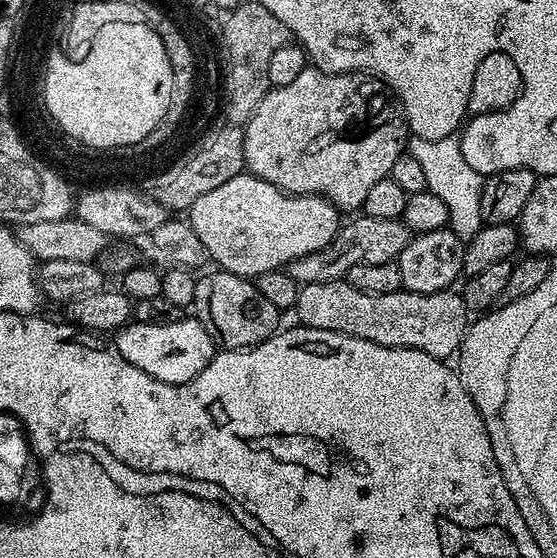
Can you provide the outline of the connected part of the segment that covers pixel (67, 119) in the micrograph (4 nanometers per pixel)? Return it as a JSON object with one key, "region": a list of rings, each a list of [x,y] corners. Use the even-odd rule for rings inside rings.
{"region":[[[109,18],[109,28],[105,28],[105,32],[101,32],[101,36],[97,36],[97,44],[93,44],[93,56],[89,56],[89,60],[85,60],[85,64],[65,64],[65,60],[47,60],[44,82],[45,112],[48,113],[49,119],[54,125],[58,124],[57,128],[62,133],[91,148],[131,146],[135,142],[143,142],[143,138],[147,138],[164,121],[172,102],[172,80],[171,62],[167,62],[167,50],[163,46],[160,34],[155,29],[148,28],[146,25],[119,22],[116,18]]]}

